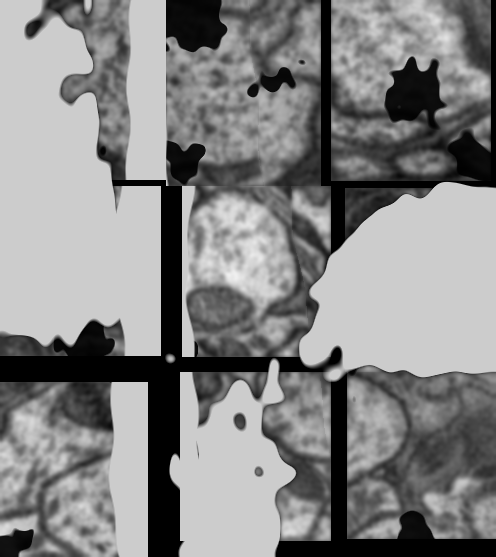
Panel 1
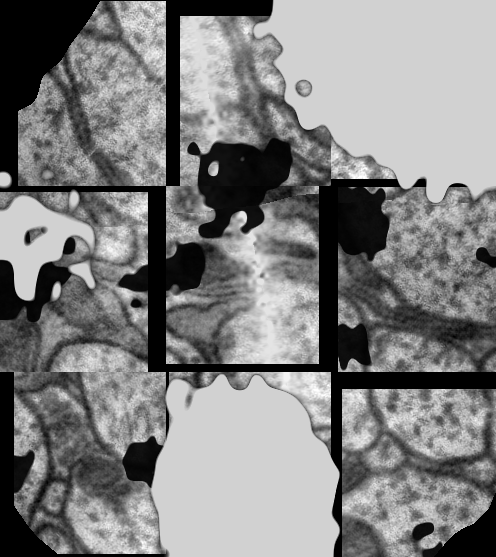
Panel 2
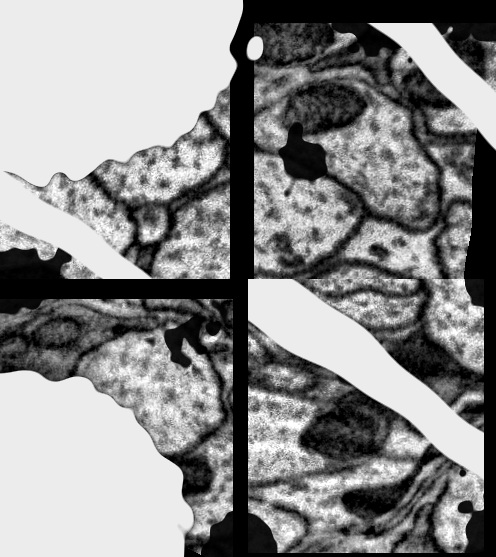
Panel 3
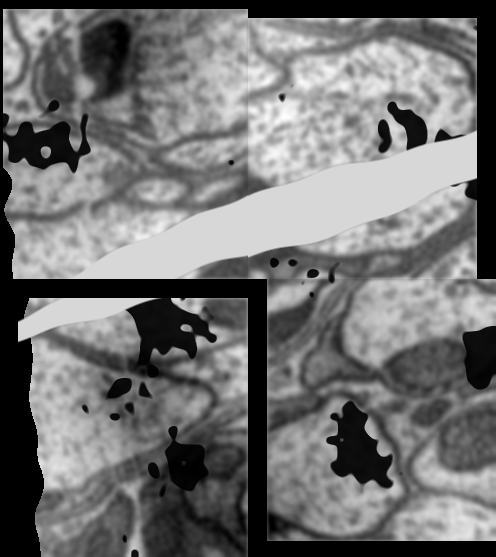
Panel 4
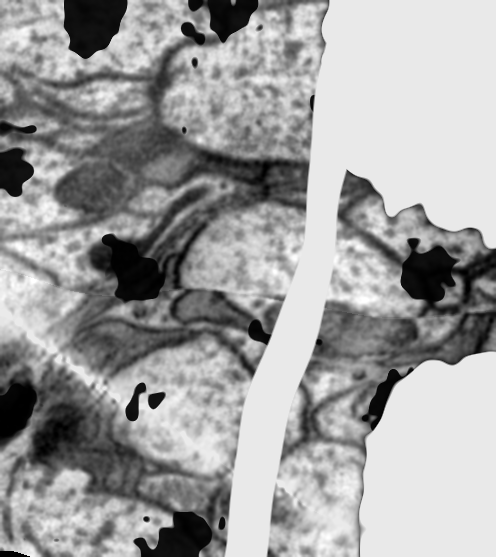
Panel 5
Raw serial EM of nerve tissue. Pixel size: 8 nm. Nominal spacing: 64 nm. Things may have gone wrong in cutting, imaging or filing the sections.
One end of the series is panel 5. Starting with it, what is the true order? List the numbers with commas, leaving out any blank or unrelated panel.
5, 3, 4, 1, 2

